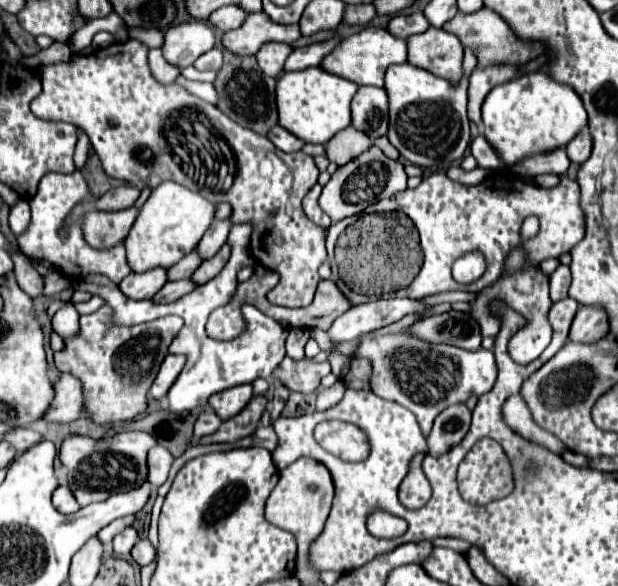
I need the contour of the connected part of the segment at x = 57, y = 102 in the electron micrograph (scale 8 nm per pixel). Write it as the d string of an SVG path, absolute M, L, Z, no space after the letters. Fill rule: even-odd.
M128 40L128 42L120 42L120 44L112 44L112 46L108 46L108 48L96 50L96 52L92 52L92 54L88 54L88 56L82 56L82 58L78 58L78 60L74 60L74 62L62 62L62 64L42 66L42 68L40 68L40 80L42 80L42 88L44 88L44 90L42 90L42 94L32 102L32 112L38 114L40 118L46 118L46 120L50 120L50 116L54 116L54 118L58 118L58 120L64 120L64 122L70 122L70 124L76 124L78 128L82 128L82 130L88 134L94 152L98 152L98 158L100 158L100 162L102 162L104 172L106 172L108 176L112 176L112 178L126 180L126 182L130 182L130 184L134 184L134 186L138 186L138 188L144 188L144 186L156 188L160 182L172 180L172 182L178 182L178 184L190 188L192 192L202 194L202 196L208 198L210 202L216 202L216 204L218 204L218 202L228 202L228 204L232 204L232 220L234 220L234 224L238 224L238 222L252 222L252 224L254 224L254 232L252 232L252 254L256 256L256 260L258 260L260 264L264 264L266 268L276 270L276 272L280 274L280 282L268 292L268 300L270 300L272 304L276 304L276 306L306 308L306 306L312 302L312 298L314 298L316 284L320 282L318 268L320 268L320 264L326 260L324 230L322 230L320 226L314 226L314 224L306 218L306 214L302 212L302 198L304 198L304 196L308 194L308 190L318 182L318 174L320 174L320 170L316 168L312 156L302 154L302 152L282 152L274 148L274 144L272 144L266 136L256 134L256 132L250 132L248 128L242 128L240 124L234 124L234 120L230 120L226 114L222 114L216 106L212 106L212 104L200 100L200 98L192 96L184 86L180 86L180 84L176 84L176 82L172 82L172 84L168 84L168 86L166 86L166 84L160 84L160 82L152 76L152 72L150 72L150 66L148 66L148 50L150 50L150 48L146 48L146 44L142 44L140 40ZM182 108L194 108L194 112L192 112L192 116L188 118L188 122L186 122L186 118L184 118L184 120L176 120L176 118L180 118Z

